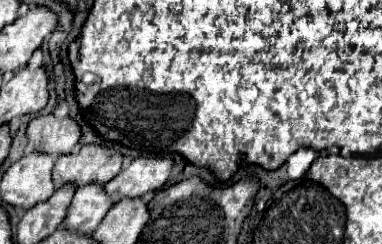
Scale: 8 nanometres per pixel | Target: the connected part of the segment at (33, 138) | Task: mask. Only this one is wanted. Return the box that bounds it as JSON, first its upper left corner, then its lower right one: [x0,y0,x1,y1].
[26,114,80,156]

